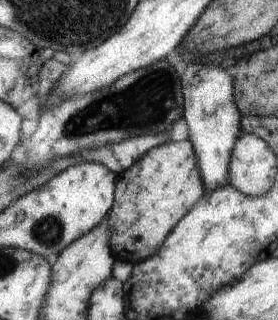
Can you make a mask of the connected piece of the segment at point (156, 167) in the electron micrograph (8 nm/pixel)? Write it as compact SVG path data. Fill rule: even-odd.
M180 139L178 142L166 142L151 149L136 163L133 163L124 173L119 174L116 186L115 206L108 217L113 226L111 248L115 258L131 264L137 264L159 252L167 241L172 230L190 213L191 209L207 194L199 163L192 142Z

